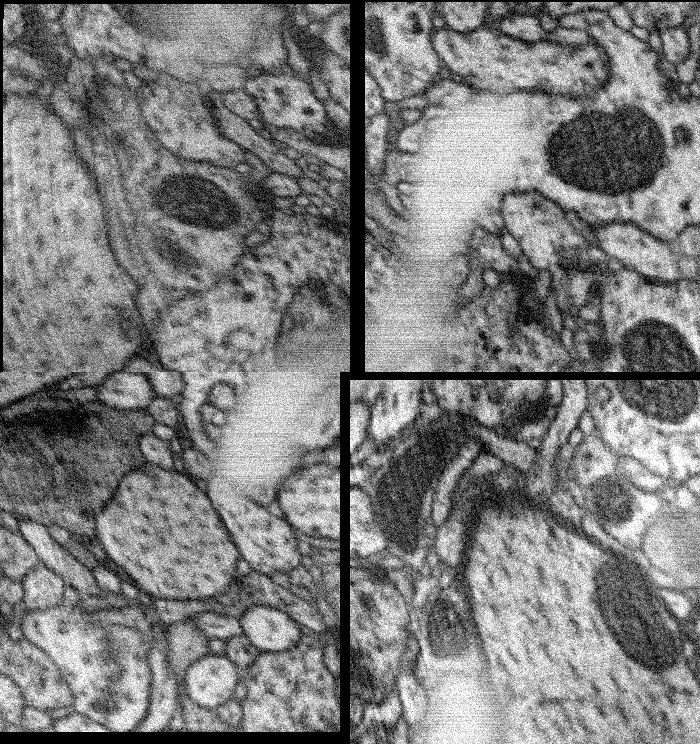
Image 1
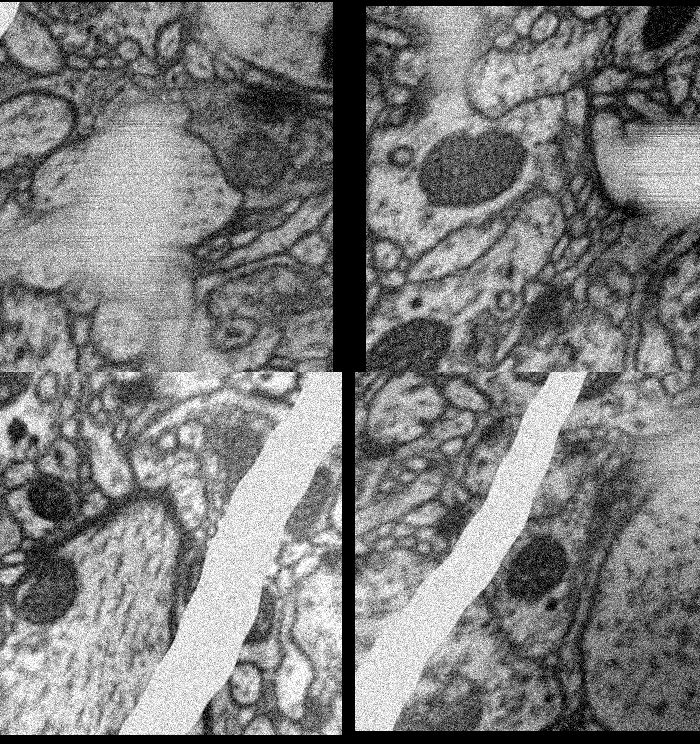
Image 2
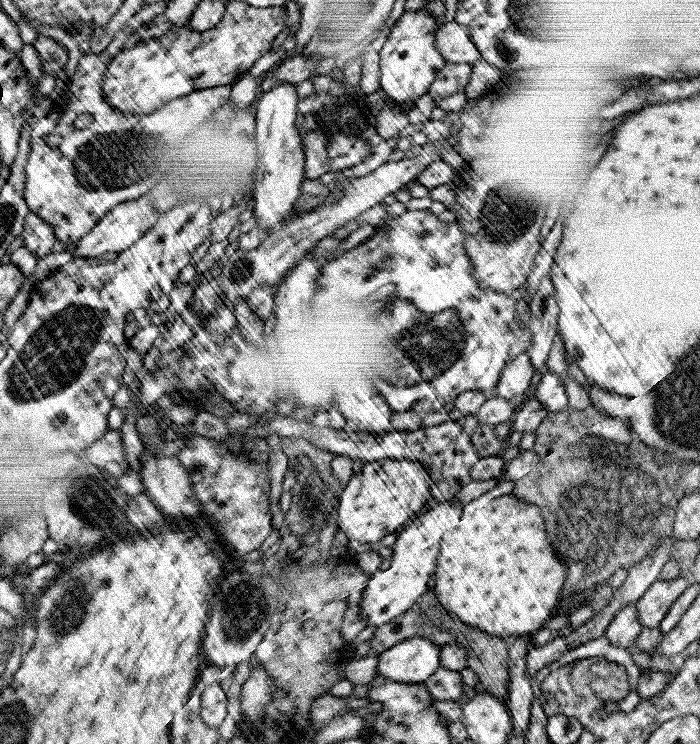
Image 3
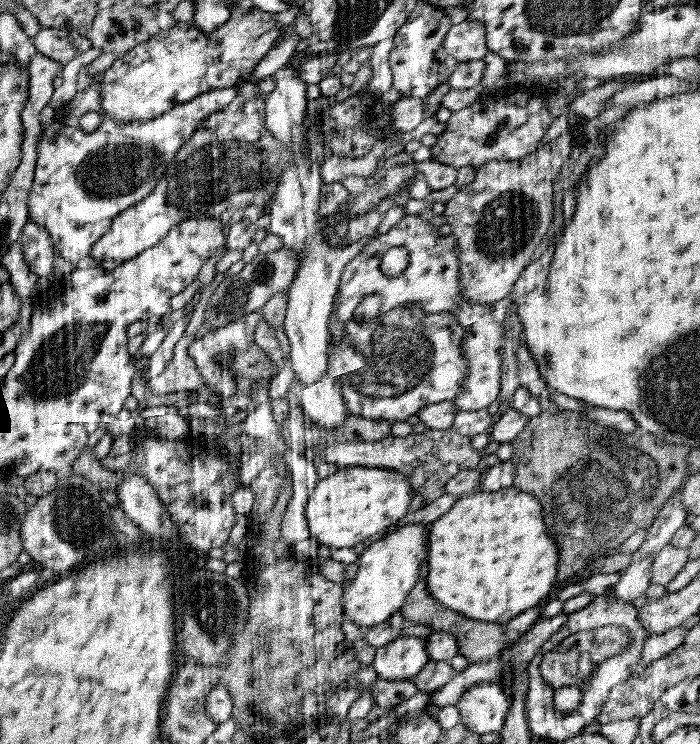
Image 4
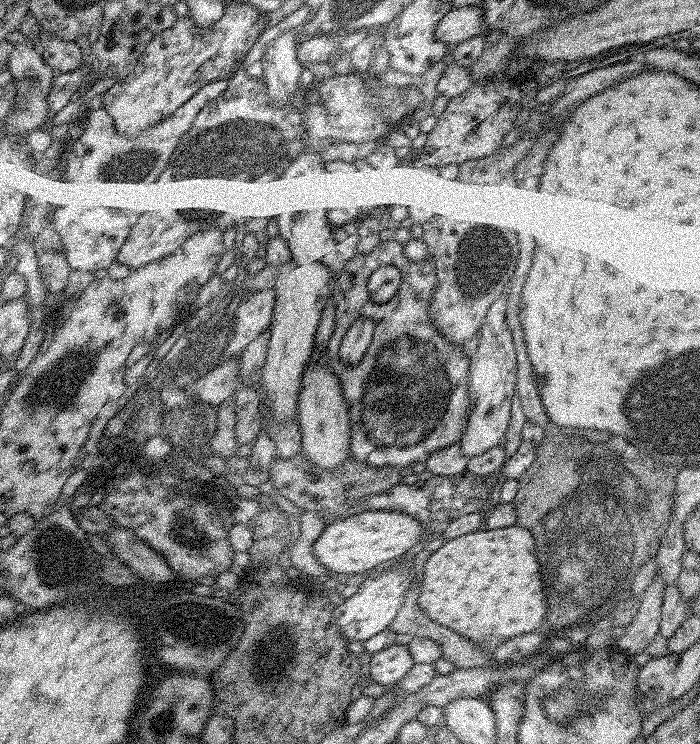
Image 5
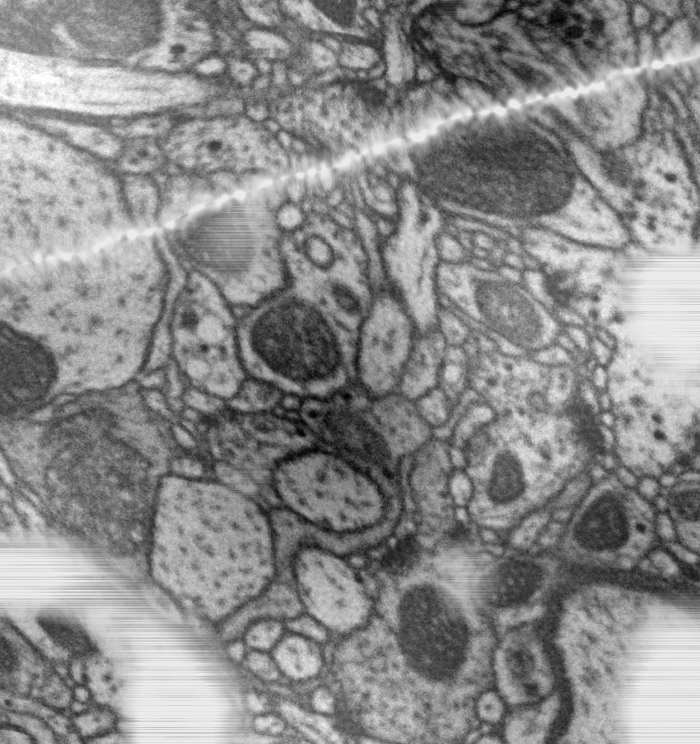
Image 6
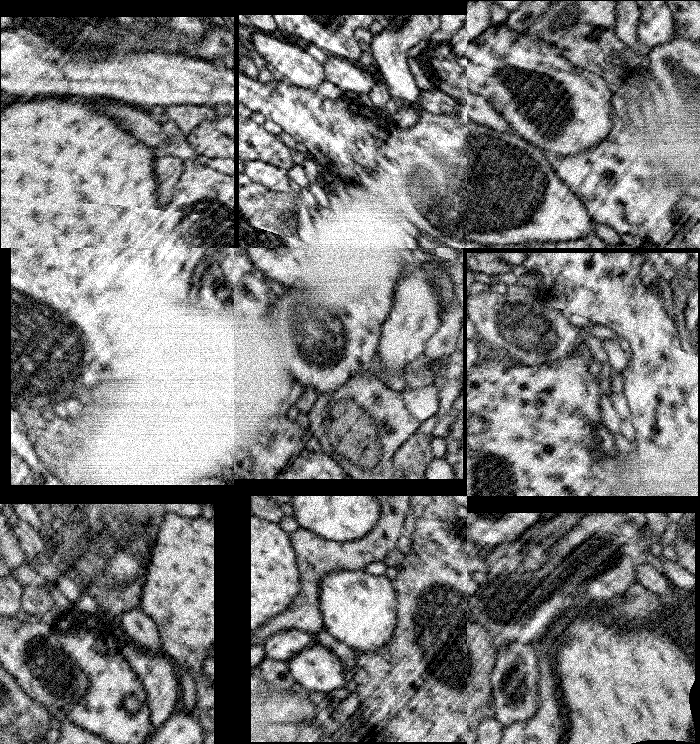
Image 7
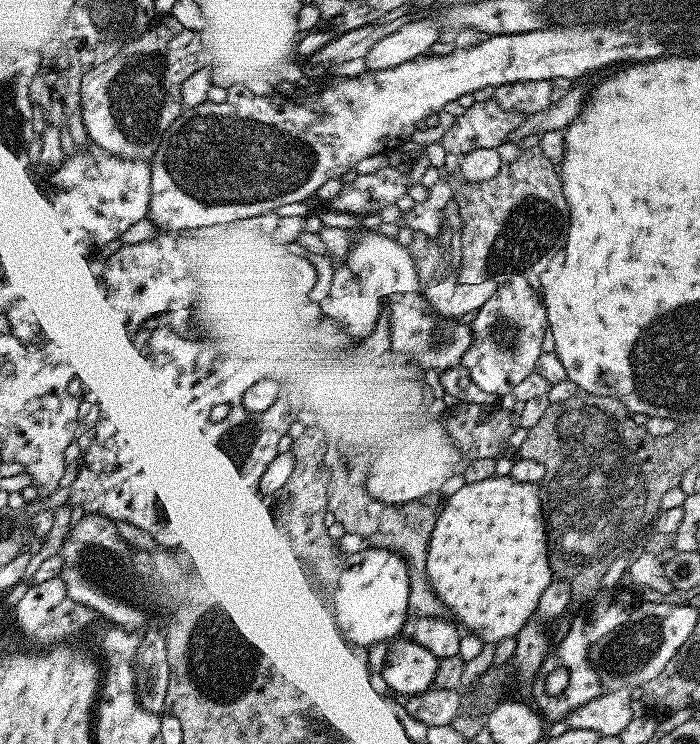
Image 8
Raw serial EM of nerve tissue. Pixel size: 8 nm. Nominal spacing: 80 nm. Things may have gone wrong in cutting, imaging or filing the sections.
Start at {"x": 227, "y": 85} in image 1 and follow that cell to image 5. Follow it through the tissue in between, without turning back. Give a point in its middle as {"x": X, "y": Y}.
{"x": 457, "y": 25}

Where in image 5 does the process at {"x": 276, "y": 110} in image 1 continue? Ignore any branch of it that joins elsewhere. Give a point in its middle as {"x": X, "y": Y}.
{"x": 410, "y": 45}

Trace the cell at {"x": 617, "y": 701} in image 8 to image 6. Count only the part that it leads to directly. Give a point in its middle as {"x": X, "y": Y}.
{"x": 96, "y": 721}

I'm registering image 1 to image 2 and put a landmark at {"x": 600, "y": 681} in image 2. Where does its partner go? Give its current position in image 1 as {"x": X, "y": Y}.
{"x": 119, "y": 326}

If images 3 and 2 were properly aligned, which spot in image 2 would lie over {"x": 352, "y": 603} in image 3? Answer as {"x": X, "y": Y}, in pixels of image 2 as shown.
{"x": 4, "y": 211}

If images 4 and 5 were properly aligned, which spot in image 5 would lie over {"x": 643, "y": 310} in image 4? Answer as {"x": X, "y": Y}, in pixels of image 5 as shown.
{"x": 633, "y": 342}

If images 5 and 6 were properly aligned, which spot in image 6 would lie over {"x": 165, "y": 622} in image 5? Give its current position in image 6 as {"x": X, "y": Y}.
{"x": 524, "y": 585}

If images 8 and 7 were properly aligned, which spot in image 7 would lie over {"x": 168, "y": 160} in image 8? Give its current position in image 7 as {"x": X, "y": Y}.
{"x": 540, "y": 170}

